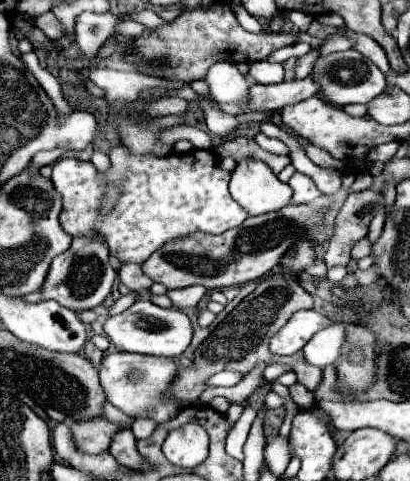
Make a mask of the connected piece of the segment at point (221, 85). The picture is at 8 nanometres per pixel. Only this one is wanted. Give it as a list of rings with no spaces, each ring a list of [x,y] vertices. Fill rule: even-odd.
[[[217,62],[211,66],[205,80],[217,102],[239,102],[249,90],[249,82],[239,74],[237,66],[229,62]]]

